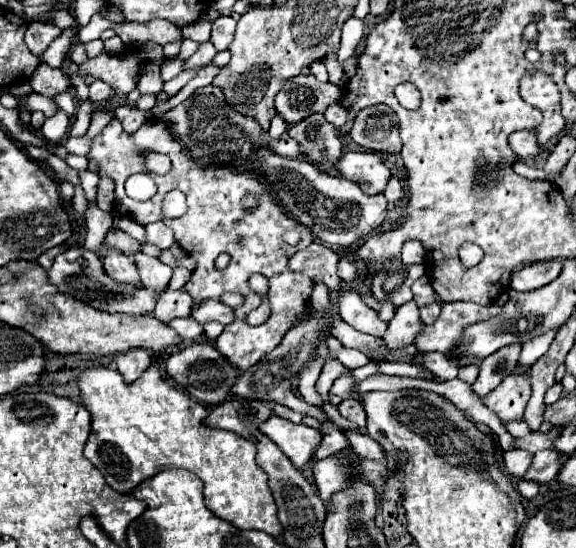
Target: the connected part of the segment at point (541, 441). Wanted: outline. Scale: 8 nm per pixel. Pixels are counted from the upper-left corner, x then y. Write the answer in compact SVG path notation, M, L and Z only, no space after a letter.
M554 427L550 433L542 433L542 431L536 431L536 433L530 433L528 437L522 437L522 439L514 439L514 447L518 449L524 449L524 451L540 451L540 449L546 449L546 447L552 447L554 445L554 439L558 439L560 435L560 429Z

